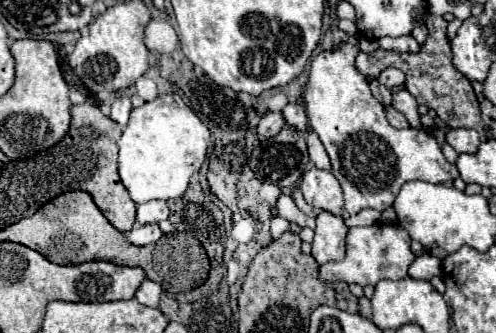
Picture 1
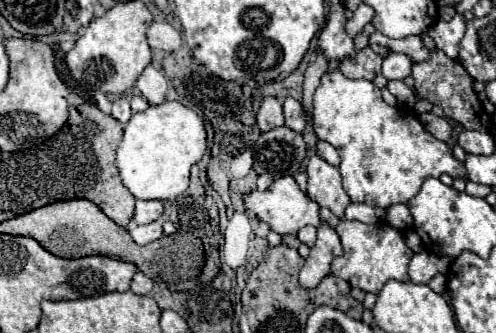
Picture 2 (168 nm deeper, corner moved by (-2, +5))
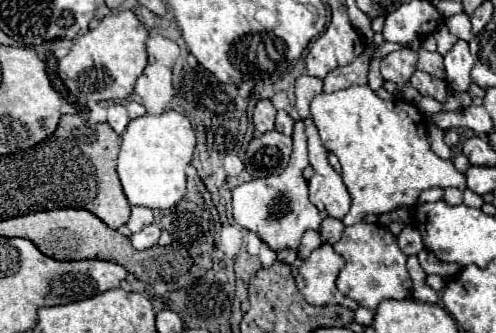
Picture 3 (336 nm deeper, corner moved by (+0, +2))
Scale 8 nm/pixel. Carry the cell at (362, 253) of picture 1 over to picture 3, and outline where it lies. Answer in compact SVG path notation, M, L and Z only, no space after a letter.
M356 223L344 229L342 239L334 245L334 251L346 259L344 269L338 275L338 291L354 299L360 307L376 309L386 299L406 299L412 291L412 279L406 269L406 255L400 251L396 237L388 227L380 223Z

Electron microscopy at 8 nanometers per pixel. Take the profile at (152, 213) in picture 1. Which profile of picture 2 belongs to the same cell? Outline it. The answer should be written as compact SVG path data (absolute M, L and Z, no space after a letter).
M136 200L134 222L136 224L150 224L154 220L160 220L162 212L164 212L164 202L156 202L156 200Z

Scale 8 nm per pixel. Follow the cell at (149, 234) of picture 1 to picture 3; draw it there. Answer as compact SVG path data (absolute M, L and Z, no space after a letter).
M152 223L152 225L144 227L142 231L134 233L134 235L130 237L130 241L132 241L132 247L134 247L134 249L142 251L142 249L148 249L148 247L156 245L156 243L158 243L158 237L160 237L160 227Z

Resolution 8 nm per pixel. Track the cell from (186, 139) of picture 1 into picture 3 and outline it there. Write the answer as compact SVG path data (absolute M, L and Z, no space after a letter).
M178 111L132 119L122 133L122 147L118 153L118 177L128 203L150 209L174 207L186 193L184 169L192 161L194 147L194 129L190 121Z

